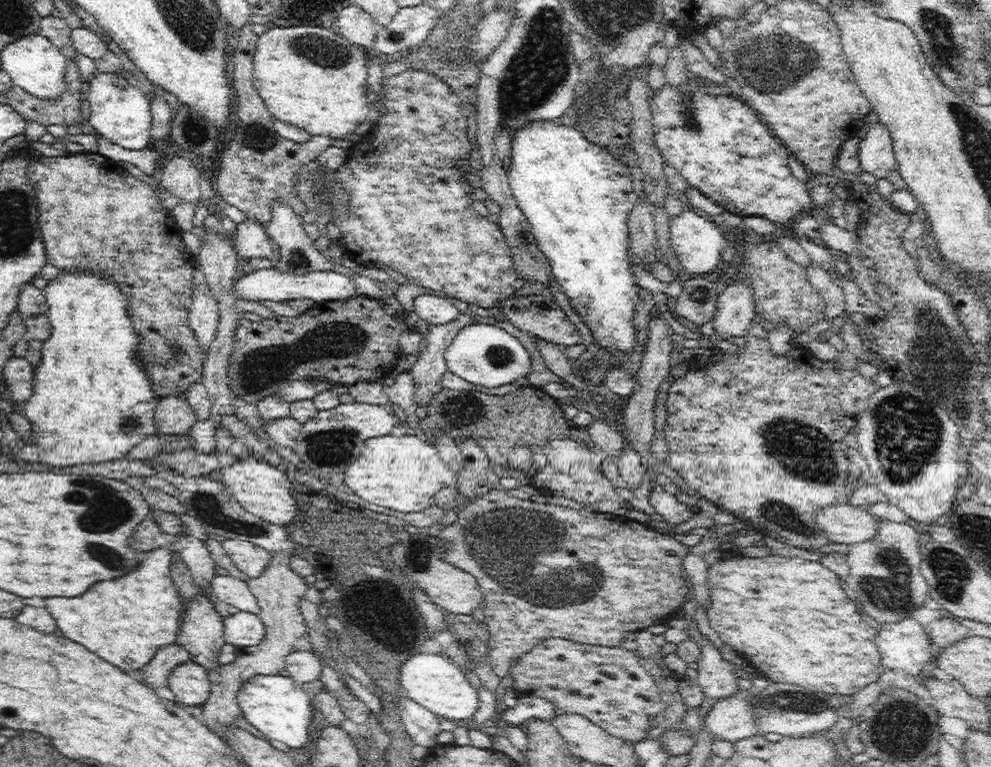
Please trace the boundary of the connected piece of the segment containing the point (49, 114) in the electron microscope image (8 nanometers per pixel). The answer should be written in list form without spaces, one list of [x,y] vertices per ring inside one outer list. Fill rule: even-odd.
[[[72,61],[65,62],[65,91],[55,99],[39,99],[38,97],[28,94],[22,87],[12,85],[9,91],[3,95],[8,100],[8,104],[12,107],[25,121],[32,120],[42,124],[42,126],[50,126],[50,124],[58,124],[68,128],[76,122],[83,122],[87,120],[85,110],[86,105],[81,105],[80,102],[85,98],[81,90],[82,79],[80,71],[78,70],[77,63]]]

